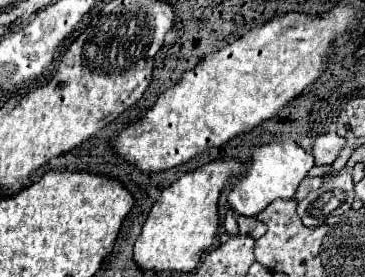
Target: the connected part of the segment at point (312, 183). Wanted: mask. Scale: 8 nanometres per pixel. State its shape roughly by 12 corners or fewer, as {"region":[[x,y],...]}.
{"region":[[305,178],[295,200],[303,200],[321,186],[323,178]]}

